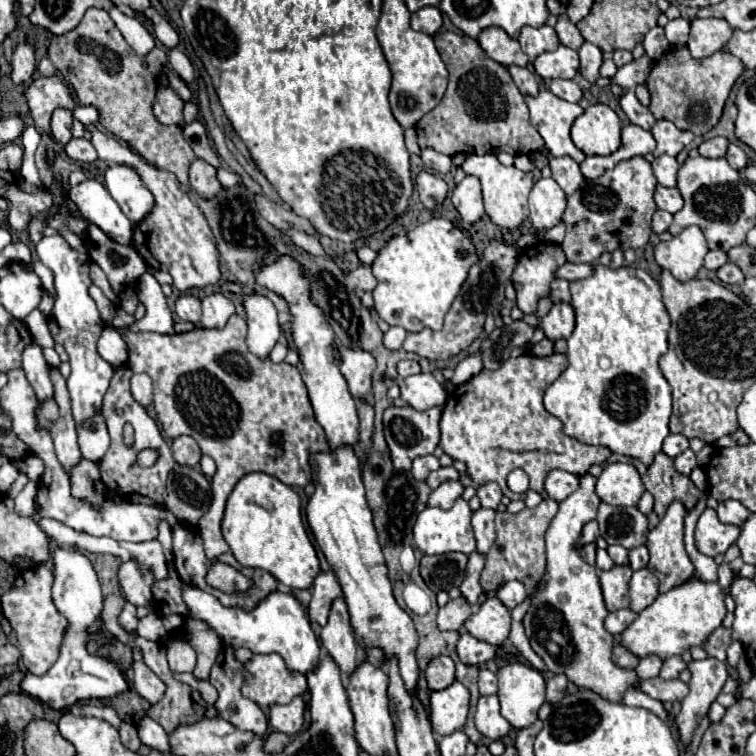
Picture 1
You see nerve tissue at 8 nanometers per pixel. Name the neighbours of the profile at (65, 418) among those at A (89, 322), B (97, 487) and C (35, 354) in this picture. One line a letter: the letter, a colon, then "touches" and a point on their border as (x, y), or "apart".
A: touches (70, 403)
B: touches (74, 467)
C: touches (52, 382)

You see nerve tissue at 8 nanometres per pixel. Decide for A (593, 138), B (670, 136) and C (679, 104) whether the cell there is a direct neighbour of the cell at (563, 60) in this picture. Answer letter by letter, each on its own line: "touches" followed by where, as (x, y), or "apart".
A: apart
B: apart
C: apart

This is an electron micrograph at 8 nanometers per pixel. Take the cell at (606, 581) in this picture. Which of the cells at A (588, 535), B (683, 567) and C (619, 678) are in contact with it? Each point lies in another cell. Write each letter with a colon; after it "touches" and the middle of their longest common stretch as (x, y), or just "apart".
A: apart
B: apart
C: touches (602, 593)

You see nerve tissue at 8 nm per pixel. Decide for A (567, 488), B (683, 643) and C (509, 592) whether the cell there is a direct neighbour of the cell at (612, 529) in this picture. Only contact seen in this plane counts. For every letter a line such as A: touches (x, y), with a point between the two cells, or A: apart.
A: apart
B: apart
C: apart

